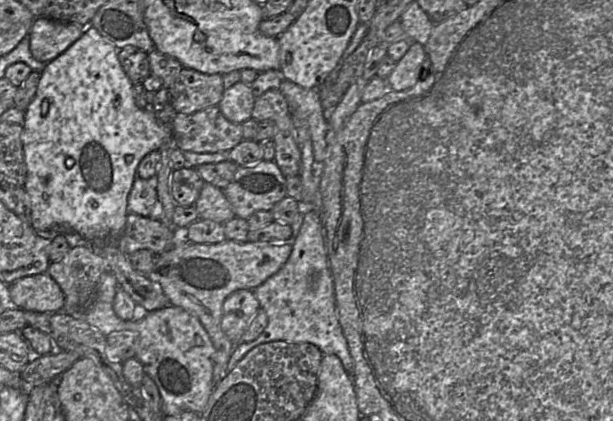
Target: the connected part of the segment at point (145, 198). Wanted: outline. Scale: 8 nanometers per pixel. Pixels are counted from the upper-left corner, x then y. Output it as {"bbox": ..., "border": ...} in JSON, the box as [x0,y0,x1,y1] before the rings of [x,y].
{"bbox":[128,175,158,217],"border":[[[154,175],[149,179],[137,177],[133,183],[132,189],[128,197],[128,211],[143,217],[156,217],[158,211],[158,194],[157,194],[157,176]]]}

